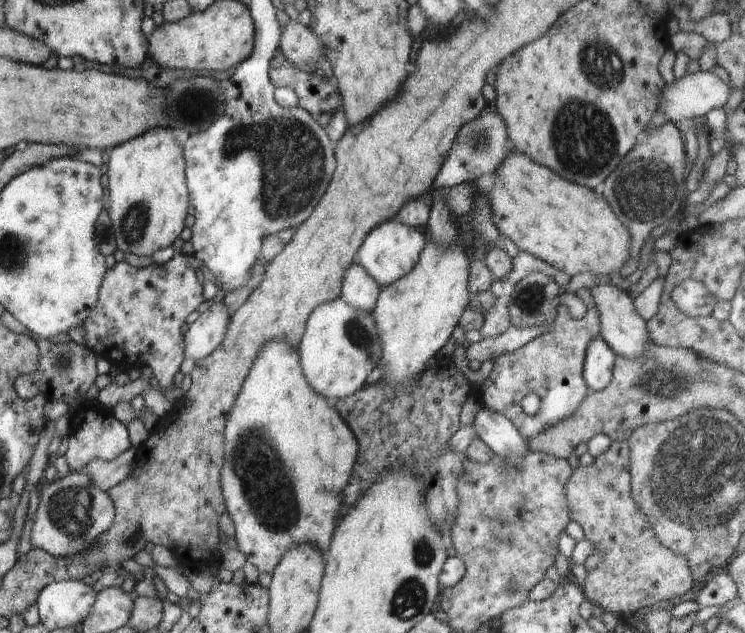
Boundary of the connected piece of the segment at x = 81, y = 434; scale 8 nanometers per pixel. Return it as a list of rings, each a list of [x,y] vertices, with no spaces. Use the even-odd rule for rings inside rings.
[[[98,400],[81,403],[70,416],[71,432],[68,449],[64,454],[70,472],[82,472],[92,460],[112,462],[130,447],[128,429],[113,414],[113,409],[104,408]]]

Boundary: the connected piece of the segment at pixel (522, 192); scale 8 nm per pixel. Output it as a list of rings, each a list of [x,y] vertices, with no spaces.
[[[513,150],[500,164],[487,200],[490,203],[491,220],[504,238],[510,238],[520,251],[529,252],[570,276],[589,272],[599,279],[610,280],[612,273],[621,273],[622,266],[626,266],[630,260],[630,232],[616,218],[603,195],[596,194],[588,187],[564,180],[546,166],[532,162],[526,154]]]

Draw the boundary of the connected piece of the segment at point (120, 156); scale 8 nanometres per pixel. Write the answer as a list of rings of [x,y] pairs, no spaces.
[[[173,128],[150,130],[110,150],[106,197],[116,248],[124,254],[152,256],[180,236],[190,206],[182,137]]]

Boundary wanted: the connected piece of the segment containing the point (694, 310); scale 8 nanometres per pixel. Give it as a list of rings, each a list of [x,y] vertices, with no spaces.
[[[694,278],[680,282],[672,290],[670,298],[678,310],[689,317],[707,317],[712,313],[718,301],[713,295],[706,293],[702,281],[694,280]]]

